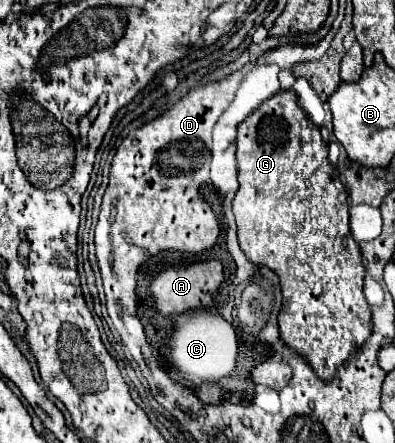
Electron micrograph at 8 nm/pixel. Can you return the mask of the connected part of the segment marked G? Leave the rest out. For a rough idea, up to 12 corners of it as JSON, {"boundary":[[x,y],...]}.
{"boundary":[[295,92],[239,124],[233,212],[323,382],[371,336],[345,186]]}

